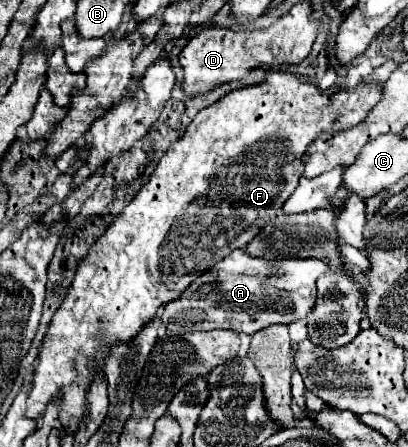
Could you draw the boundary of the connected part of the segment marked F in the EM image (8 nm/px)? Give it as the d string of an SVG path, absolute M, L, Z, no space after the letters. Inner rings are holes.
M269 69L267 75L265 75L265 81L263 83L257 83L257 85L247 85L247 87L241 87L241 89L235 89L235 91L229 91L225 97L221 97L219 101L215 101L213 105L201 109L195 119L189 123L187 131L167 149L167 153L161 157L159 165L155 167L155 171L151 173L149 181L141 187L141 191L135 195L135 199L127 205L127 209L123 209L123 213L119 213L119 217L115 217L115 221L109 225L107 233L103 233L103 237L99 237L97 245L87 253L87 257L79 263L77 267L77 275L69 287L69 293L65 297L65 301L61 303L59 311L53 315L53 321L49 325L49 331L43 339L43 349L39 353L39 365L35 367L35 377L33 377L33 389L27 397L27 415L37 419L47 403L51 403L51 397L57 393L57 389L63 389L65 393L65 399L61 401L61 411L59 411L59 419L65 427L65 431L69 431L69 419L75 417L77 423L79 419L87 413L85 411L85 391L87 391L87 385L91 383L91 377L93 377L93 365L91 361L97 361L97 353L101 351L103 355L107 353L107 347L111 341L129 341L135 333L139 333L139 329L147 323L147 319L151 319L159 305L165 305L167 301L179 297L179 293L191 283L195 281L197 275L205 273L207 269L211 269L213 265L217 265L221 259L225 259L233 249L241 249L245 247L259 231L263 225L269 223L269 219L273 219L275 215L281 213L281 207L283 203L287 201L287 197L295 191L297 187L297 181L303 173L303 167L301 167L301 157L303 153L307 151L307 145L311 141L315 141L315 137L319 137L319 133L323 131L341 131L341 129L349 129L353 125L357 125L359 121L363 121L367 117L367 113L379 103L381 99L381 93L383 93L383 85L381 83L367 83L367 81L361 81L359 85L355 85L355 89L337 89L335 93L327 93L323 89L317 87L317 83L311 81L311 77L305 77L305 75L299 75L299 73L289 73L289 71L283 71L283 69ZM347 109L357 109L357 119L351 115L347 115L345 111Z

